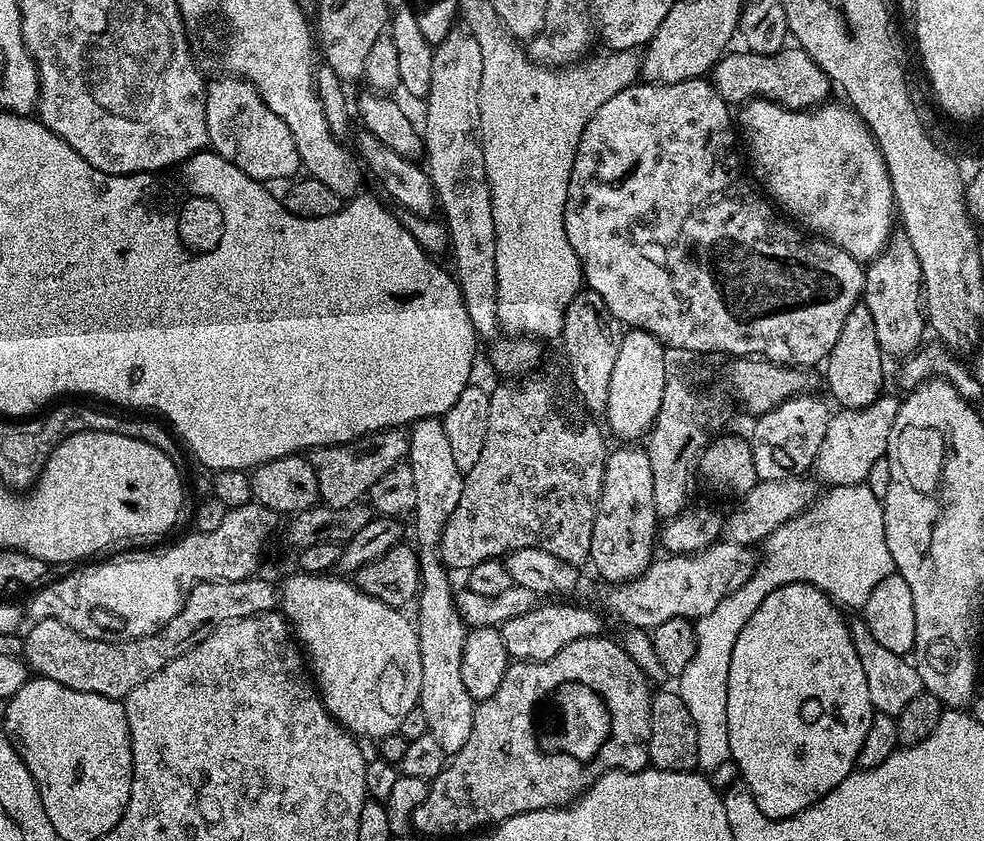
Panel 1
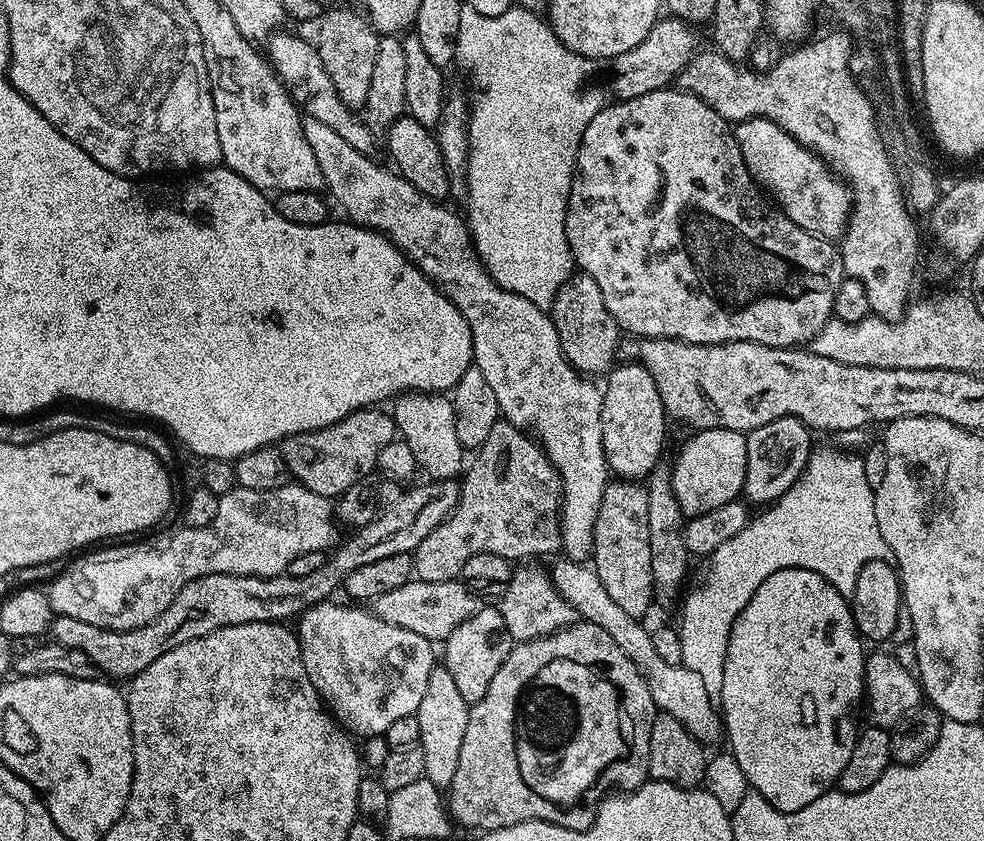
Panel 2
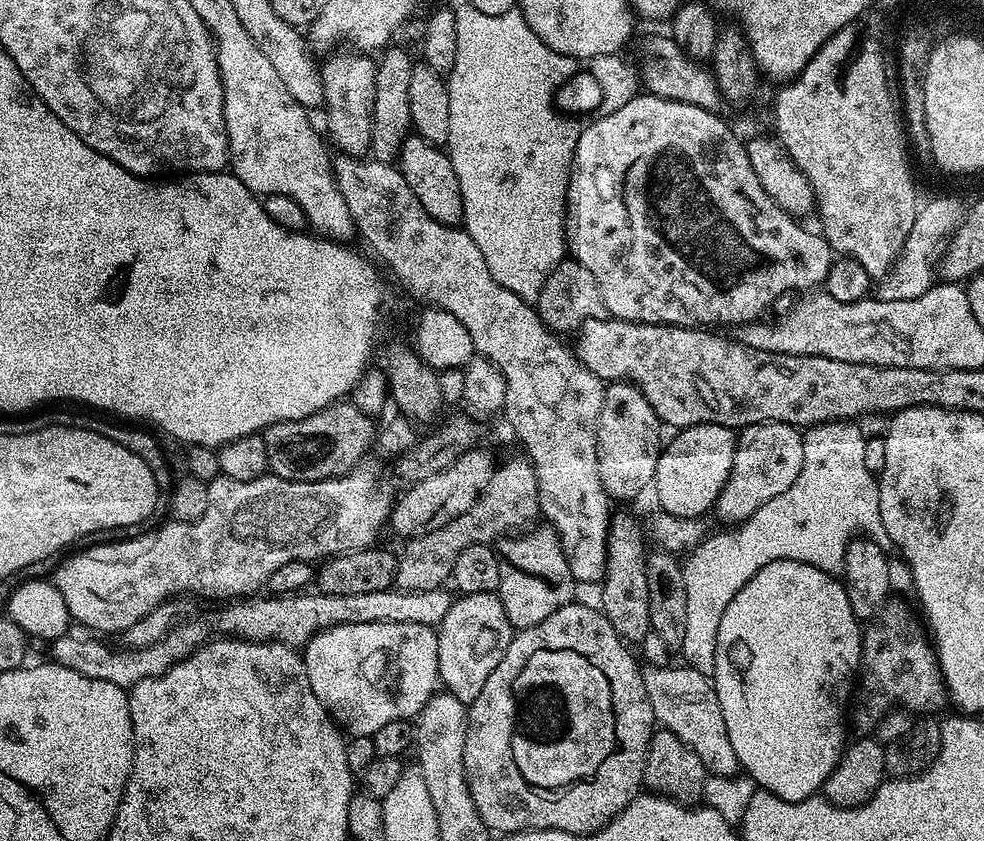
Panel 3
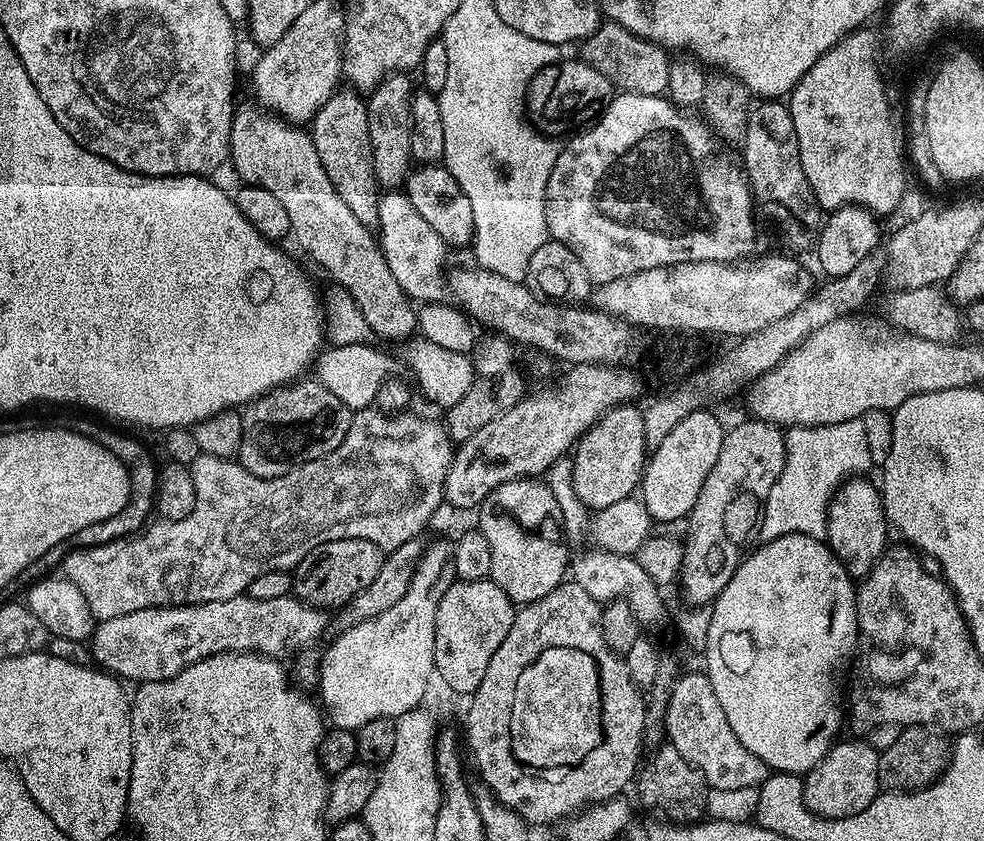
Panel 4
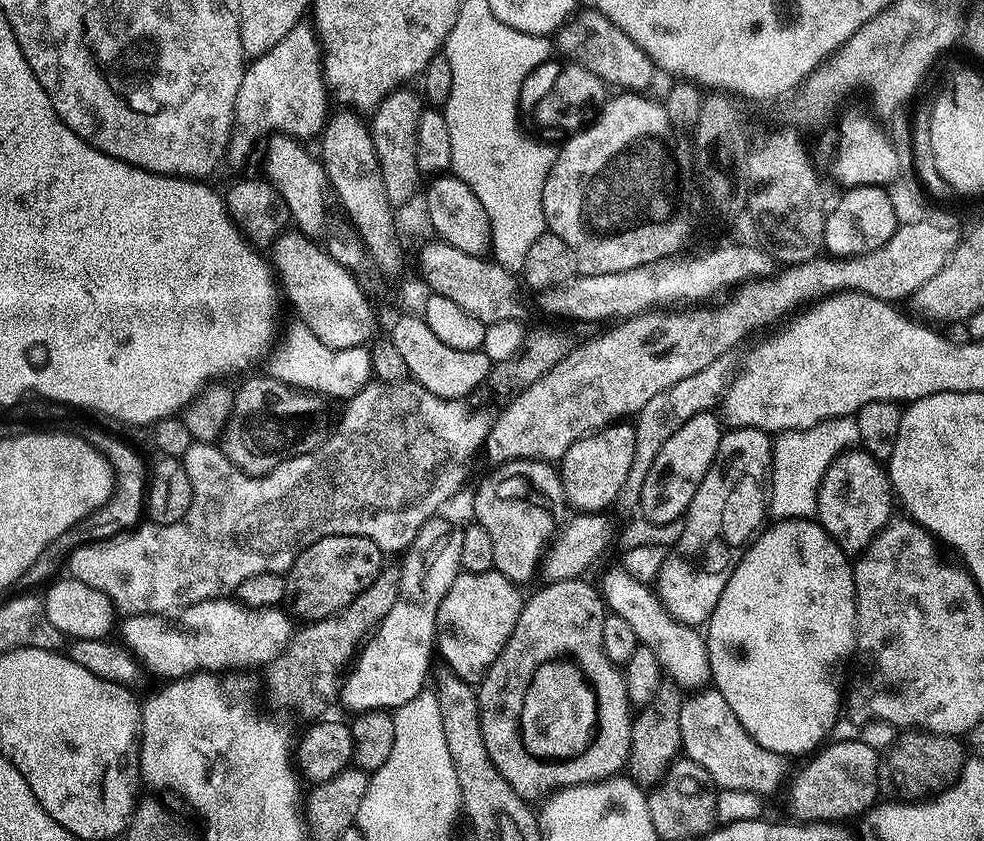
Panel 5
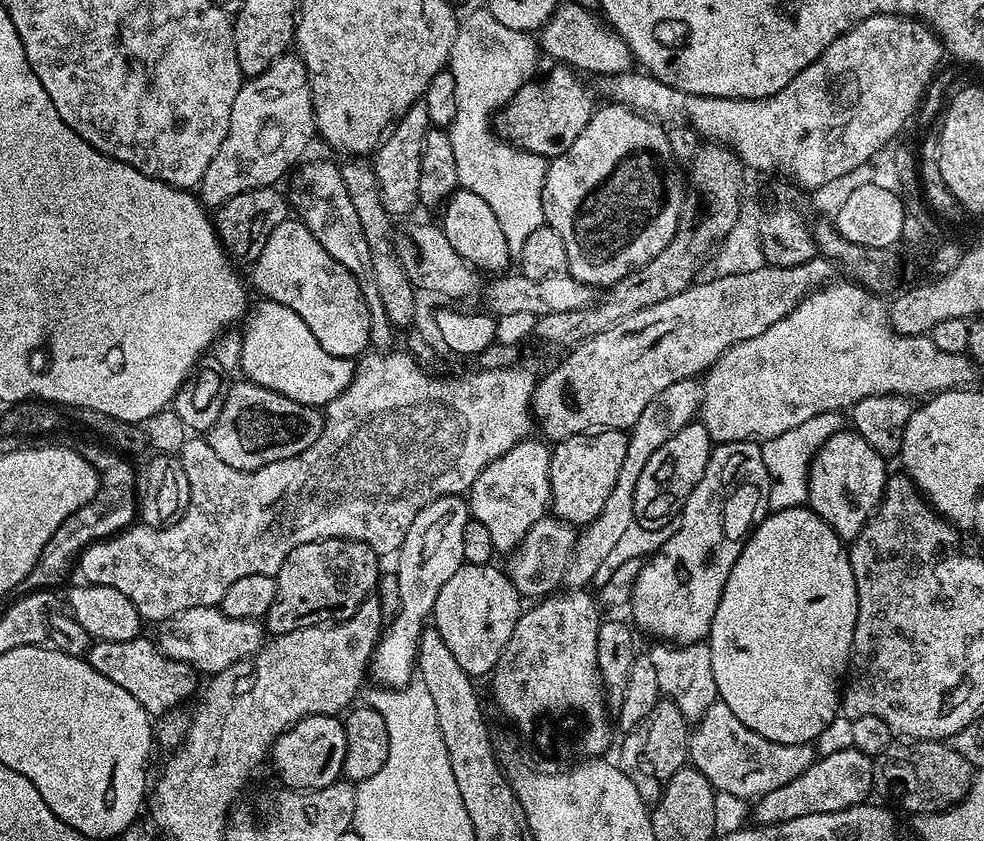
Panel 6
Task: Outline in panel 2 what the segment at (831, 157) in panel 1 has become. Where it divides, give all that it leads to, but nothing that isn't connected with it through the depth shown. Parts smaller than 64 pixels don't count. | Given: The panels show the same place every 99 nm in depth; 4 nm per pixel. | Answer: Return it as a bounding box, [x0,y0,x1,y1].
[734,118,854,237]

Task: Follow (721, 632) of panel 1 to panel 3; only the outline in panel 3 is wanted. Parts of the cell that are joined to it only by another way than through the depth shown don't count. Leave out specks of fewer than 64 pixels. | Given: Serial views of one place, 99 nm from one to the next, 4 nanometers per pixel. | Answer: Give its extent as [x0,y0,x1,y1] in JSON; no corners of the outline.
[682,422,891,677]

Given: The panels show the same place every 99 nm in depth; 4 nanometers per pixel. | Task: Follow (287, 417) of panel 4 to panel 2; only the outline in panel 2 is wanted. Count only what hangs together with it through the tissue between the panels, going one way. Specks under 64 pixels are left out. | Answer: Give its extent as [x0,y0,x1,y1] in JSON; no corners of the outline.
[279,407,397,498]

